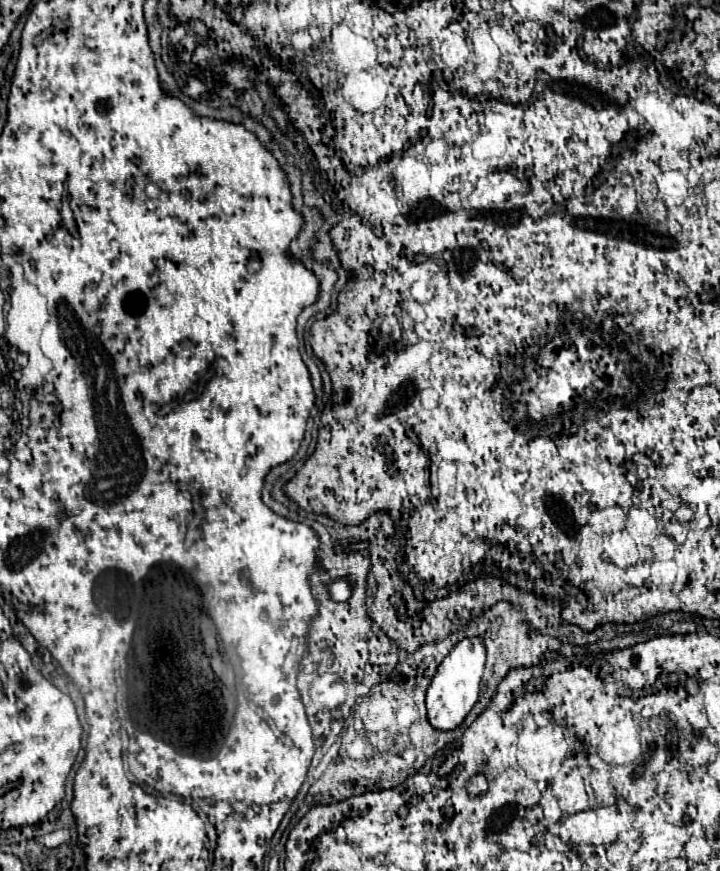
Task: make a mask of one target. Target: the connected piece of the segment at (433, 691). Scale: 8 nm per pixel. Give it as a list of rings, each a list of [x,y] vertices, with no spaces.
[[[466,637],[452,647],[452,651],[440,663],[426,693],[426,709],[428,709],[428,719],[432,727],[448,731],[458,727],[466,719],[466,715],[478,701],[484,663],[486,663],[486,649],[484,649],[482,637]]]

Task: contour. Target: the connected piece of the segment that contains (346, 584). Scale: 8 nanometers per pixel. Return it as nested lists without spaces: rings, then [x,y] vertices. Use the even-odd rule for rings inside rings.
[[[340,577],[340,579],[334,579],[332,583],[326,585],[326,593],[332,601],[336,603],[342,603],[342,601],[348,601],[352,597],[352,591],[354,591],[354,585],[348,577]]]

